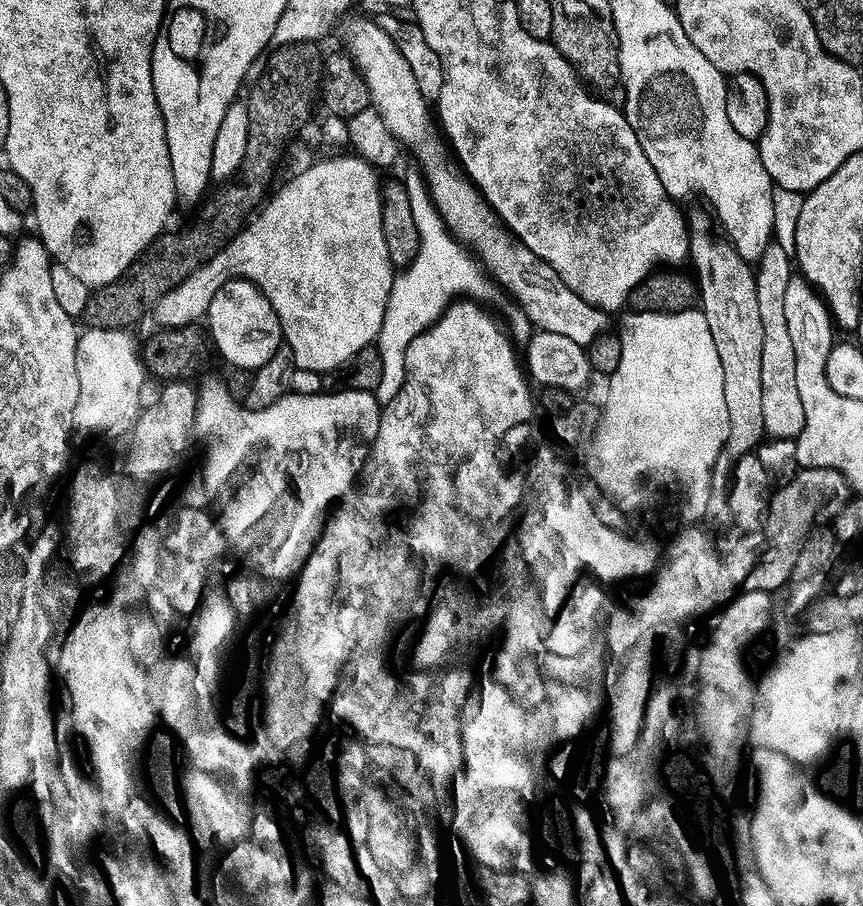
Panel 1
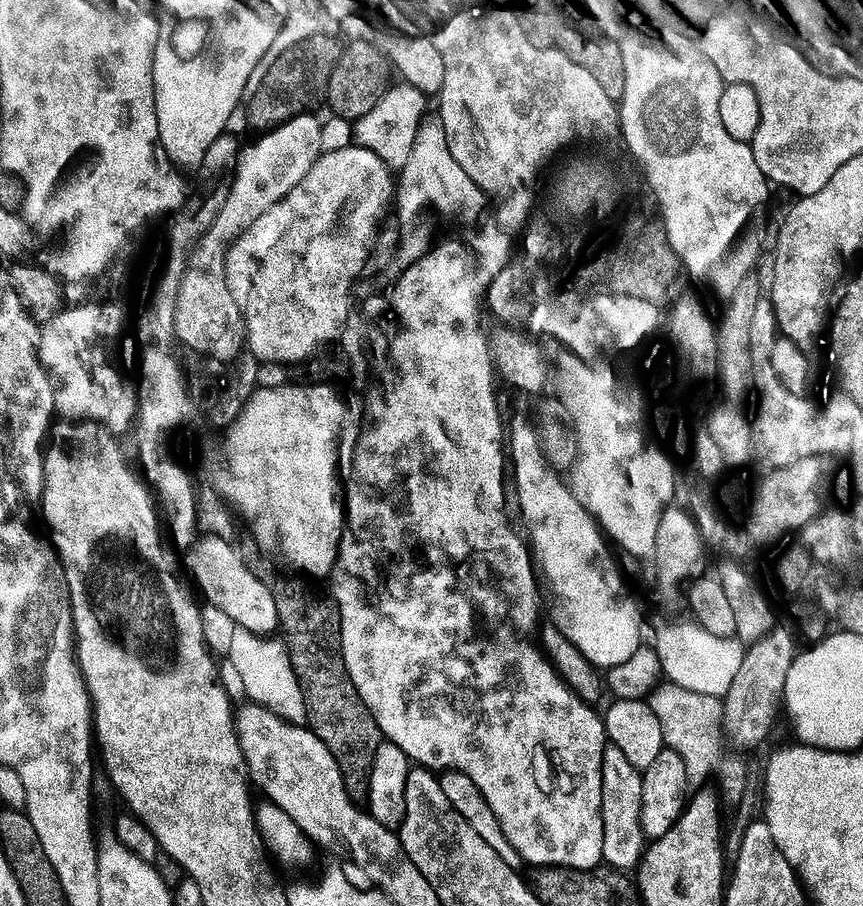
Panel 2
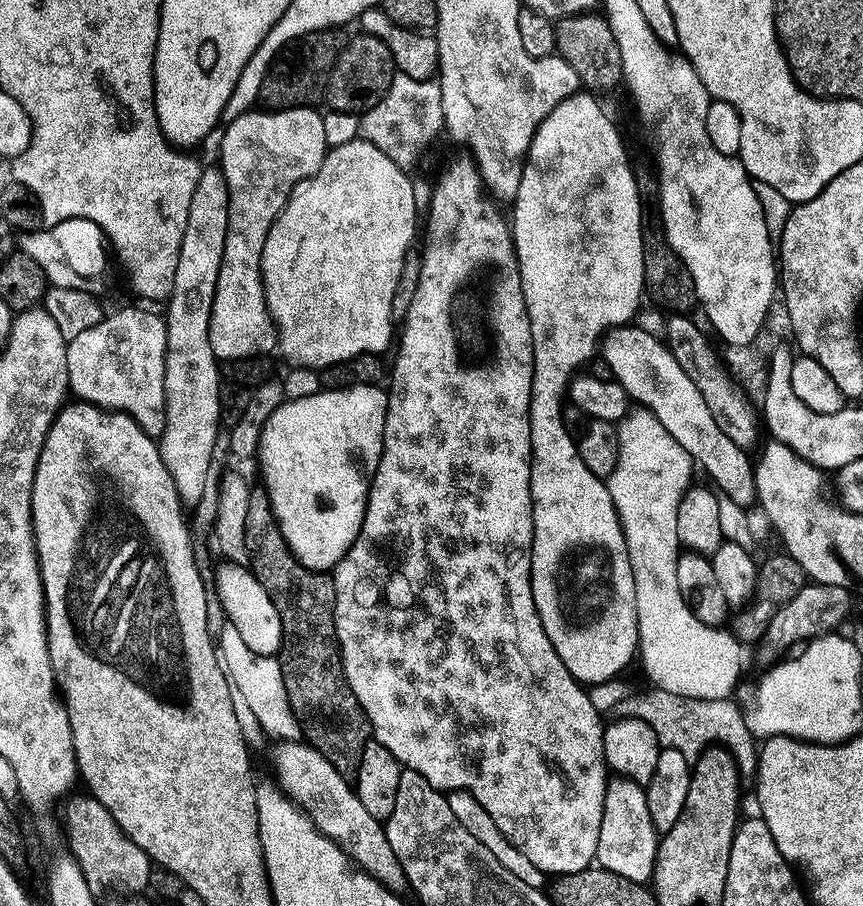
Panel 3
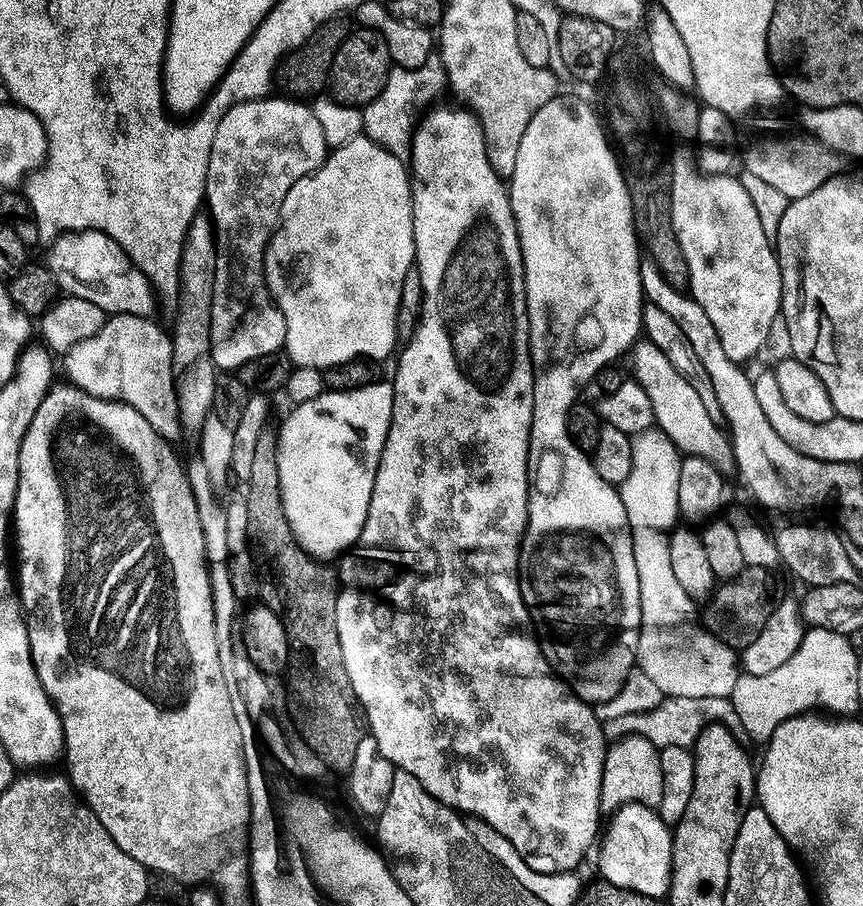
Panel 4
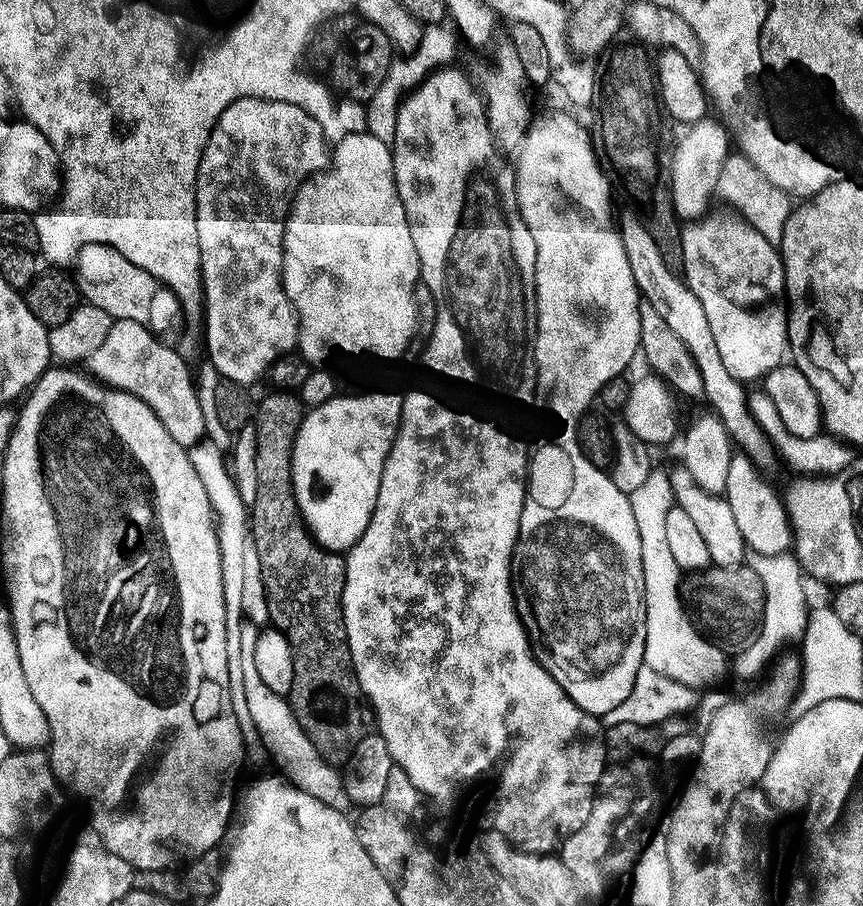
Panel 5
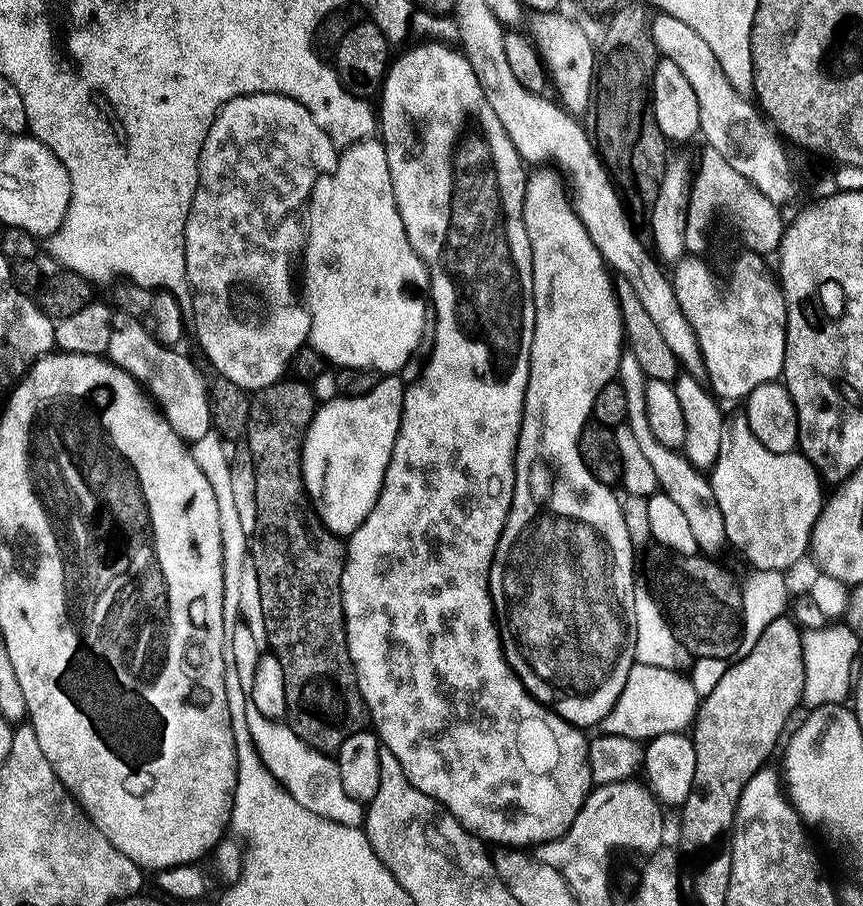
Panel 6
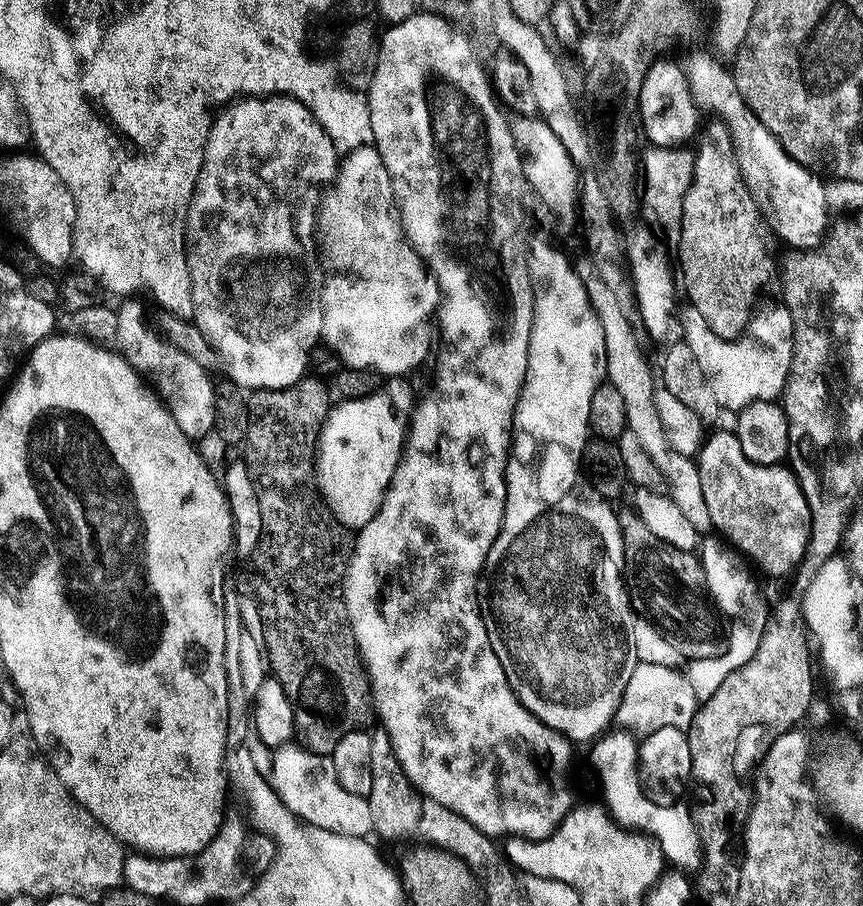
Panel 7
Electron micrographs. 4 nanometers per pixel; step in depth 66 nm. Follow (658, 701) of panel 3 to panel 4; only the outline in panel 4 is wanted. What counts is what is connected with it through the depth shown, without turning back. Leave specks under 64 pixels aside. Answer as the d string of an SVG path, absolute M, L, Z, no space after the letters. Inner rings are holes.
M667 697L663 703L652 711L642 714L611 715L602 722L603 736L613 744L624 737L640 736L653 742L660 751L665 748L693 749L698 738L710 725L722 724L730 729L742 742L747 739L745 727L738 717L737 708L730 698L678 698Z

